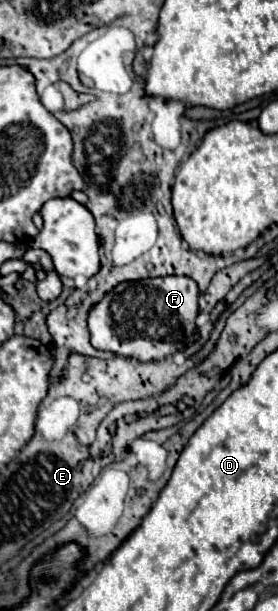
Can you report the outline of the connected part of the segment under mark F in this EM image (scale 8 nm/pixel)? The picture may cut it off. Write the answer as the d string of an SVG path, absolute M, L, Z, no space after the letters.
M171 275L119 283L89 311L87 327L91 333L91 345L139 361L157 361L181 351L199 337L195 327L195 317L199 313L197 297L197 283L189 277Z

